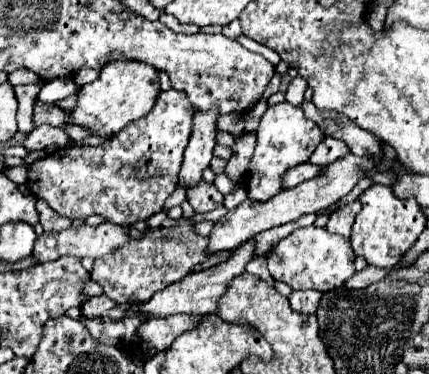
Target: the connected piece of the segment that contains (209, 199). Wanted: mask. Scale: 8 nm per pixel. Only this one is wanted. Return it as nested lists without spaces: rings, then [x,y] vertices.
[[[204,180],[198,186],[188,190],[186,200],[190,202],[190,206],[196,212],[212,212],[212,210],[216,210],[218,206],[224,204],[224,196],[216,190],[216,186],[214,184],[206,184]]]

